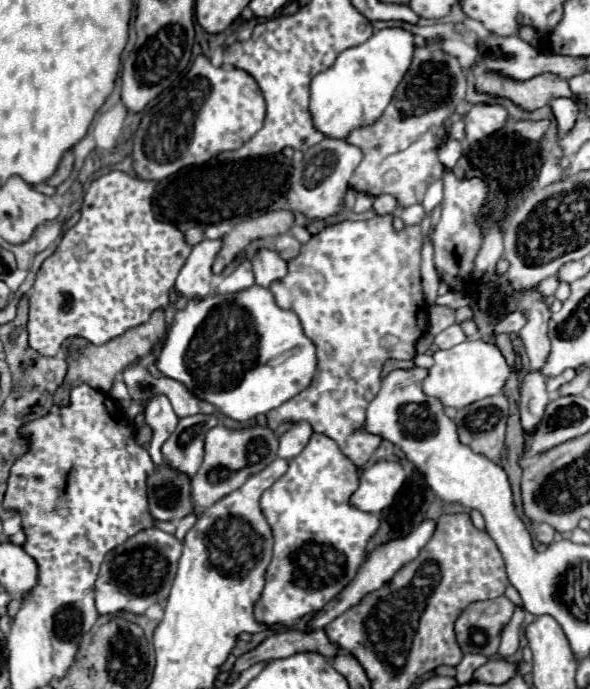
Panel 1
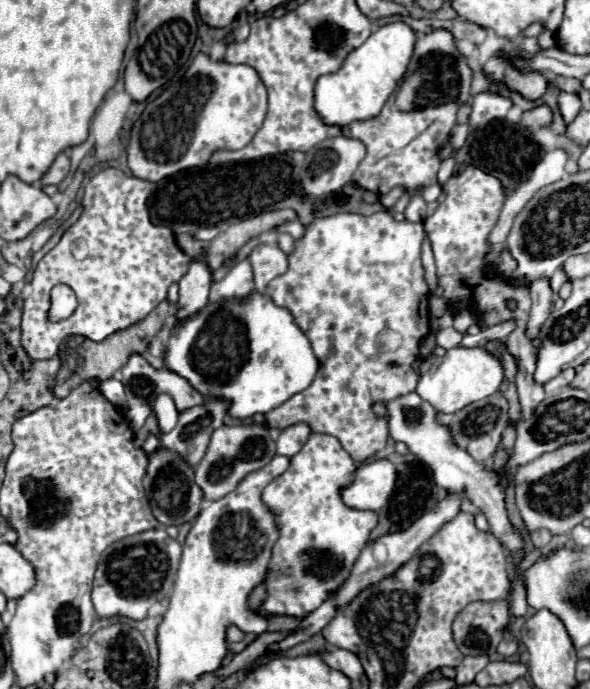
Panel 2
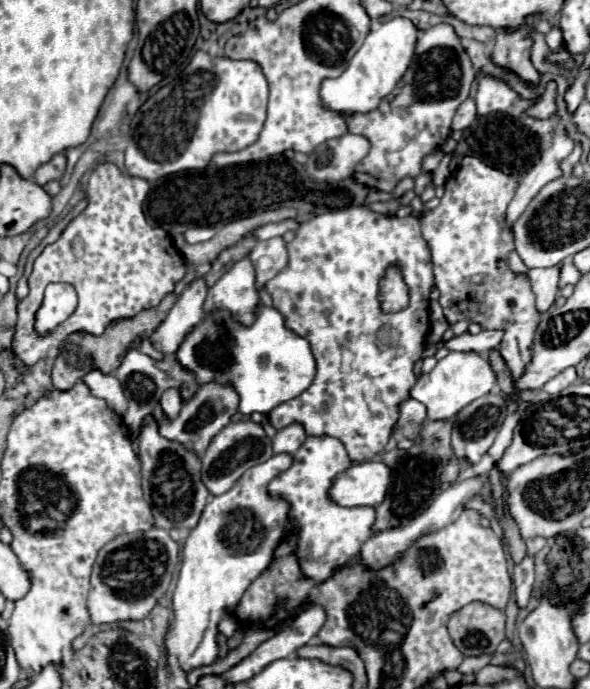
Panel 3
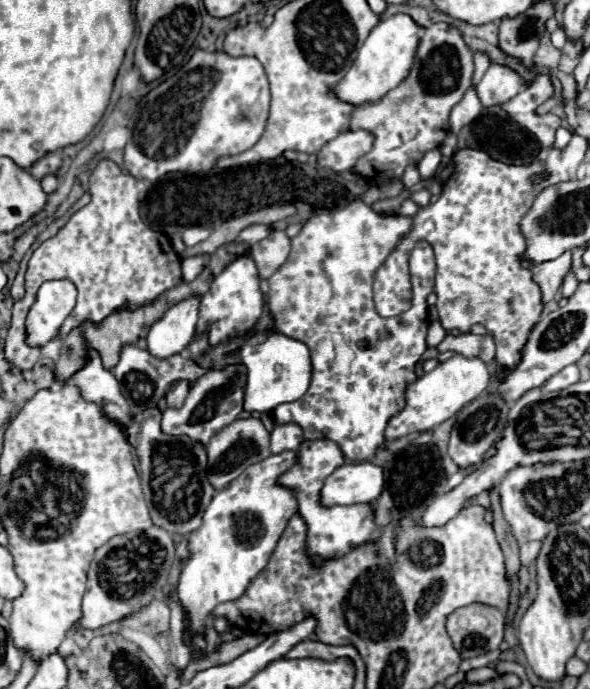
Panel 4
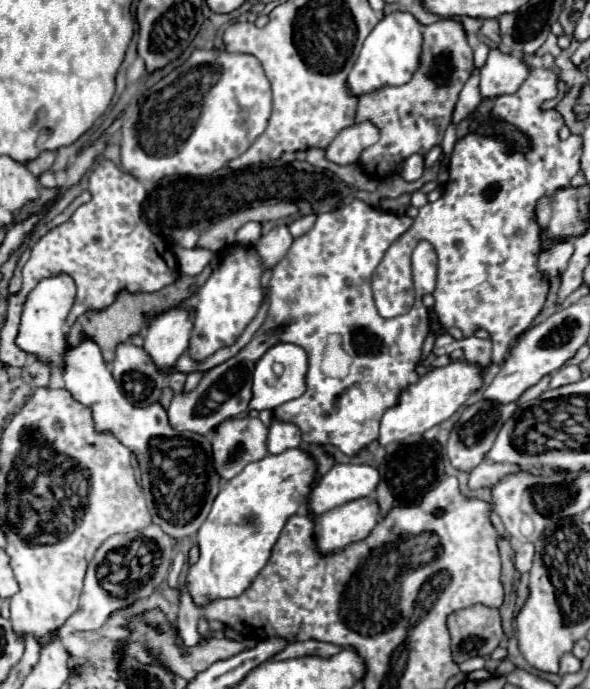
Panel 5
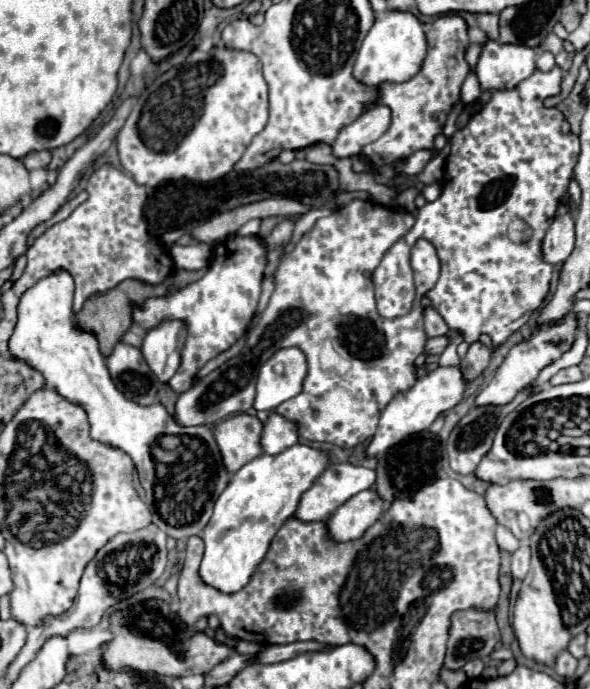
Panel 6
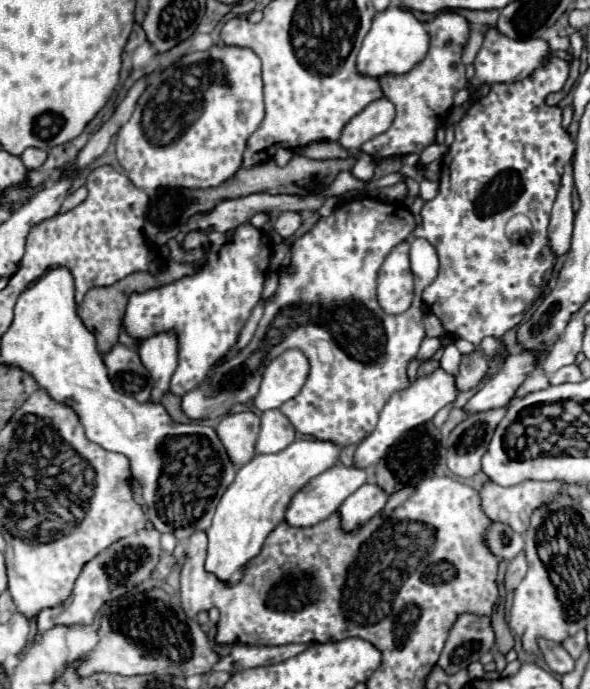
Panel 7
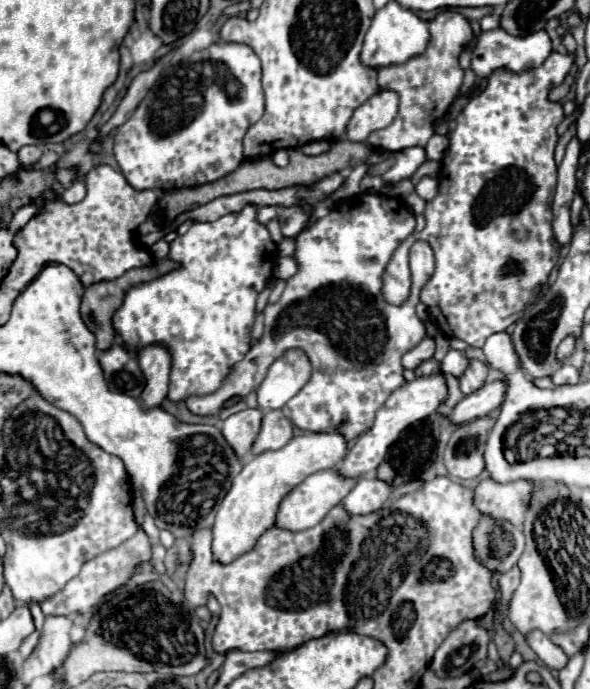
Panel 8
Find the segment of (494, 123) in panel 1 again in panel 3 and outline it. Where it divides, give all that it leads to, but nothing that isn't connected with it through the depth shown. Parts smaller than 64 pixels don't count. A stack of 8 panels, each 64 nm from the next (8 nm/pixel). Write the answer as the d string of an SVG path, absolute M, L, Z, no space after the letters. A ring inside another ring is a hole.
M484 76L474 96L480 116L490 114L490 112L506 112L514 104L516 98L518 94L510 88L510 84L496 76Z

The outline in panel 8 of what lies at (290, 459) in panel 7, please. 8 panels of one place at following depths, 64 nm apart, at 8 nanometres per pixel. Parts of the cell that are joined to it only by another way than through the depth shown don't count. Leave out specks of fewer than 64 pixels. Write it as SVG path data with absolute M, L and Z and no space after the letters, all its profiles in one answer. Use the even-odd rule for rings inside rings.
M334 428L332 432L304 432L298 436L292 436L292 440L278 448L268 450L258 456L254 456L250 462L244 464L242 472L232 482L230 492L220 502L216 522L214 522L214 540L212 540L212 552L216 560L228 564L240 554L254 548L256 540L274 526L274 516L278 510L280 500L300 482L304 482L310 474L316 474L320 470L336 468L338 462L344 458L348 450L348 440L344 438L340 428Z

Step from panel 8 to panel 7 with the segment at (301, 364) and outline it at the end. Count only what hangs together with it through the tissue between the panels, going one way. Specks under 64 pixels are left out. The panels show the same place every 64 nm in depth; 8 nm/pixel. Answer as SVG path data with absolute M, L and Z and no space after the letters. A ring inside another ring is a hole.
M286 350L268 364L254 406L262 412L280 408L300 392L308 378L308 370L308 360L300 350Z

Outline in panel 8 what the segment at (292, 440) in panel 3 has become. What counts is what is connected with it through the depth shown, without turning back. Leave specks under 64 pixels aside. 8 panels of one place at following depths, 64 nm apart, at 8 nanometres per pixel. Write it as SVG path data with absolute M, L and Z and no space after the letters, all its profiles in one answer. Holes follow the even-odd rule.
M282 410L266 412L262 418L262 430L256 436L250 452L256 456L256 454L266 452L266 450L282 448L290 438L292 438L292 424L282 414Z

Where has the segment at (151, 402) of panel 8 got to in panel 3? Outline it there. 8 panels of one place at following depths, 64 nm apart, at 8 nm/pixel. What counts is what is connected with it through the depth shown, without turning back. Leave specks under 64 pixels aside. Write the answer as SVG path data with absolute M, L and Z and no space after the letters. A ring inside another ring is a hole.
M198 276L172 306L162 324L152 332L152 346L160 346L162 354L174 354L184 338L192 332L192 328L204 318L204 300L206 300L206 284Z

